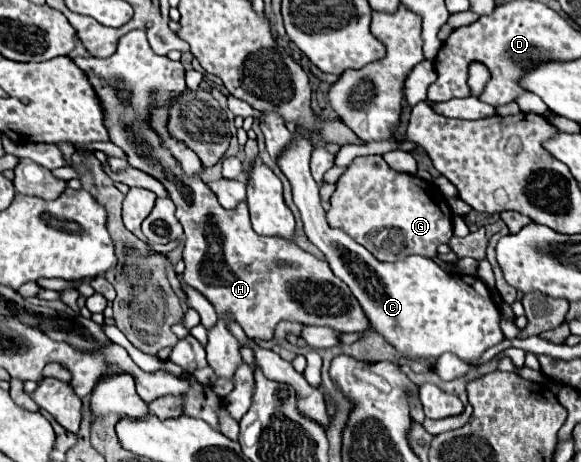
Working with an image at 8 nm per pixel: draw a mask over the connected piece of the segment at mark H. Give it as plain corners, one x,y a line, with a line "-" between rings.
139,30
125,34
117,44
117,52
109,58
75,56
73,62
87,76
103,106
103,126
107,126
109,142
125,152
129,166
157,178
175,202
175,216
185,230
183,280
199,290
217,312
217,324
209,328
205,350
207,362
219,378
233,378
233,370
241,362
241,342
229,332
229,320
235,320
247,338
261,340
271,340
281,320
329,326
341,332
365,332
371,328
357,298
331,272
327,262
317,260
285,238
255,234
245,202
239,202
233,210
221,208
209,186
195,174
187,176
163,146
163,140
151,128
149,116
155,106
187,90
181,62
157,56

